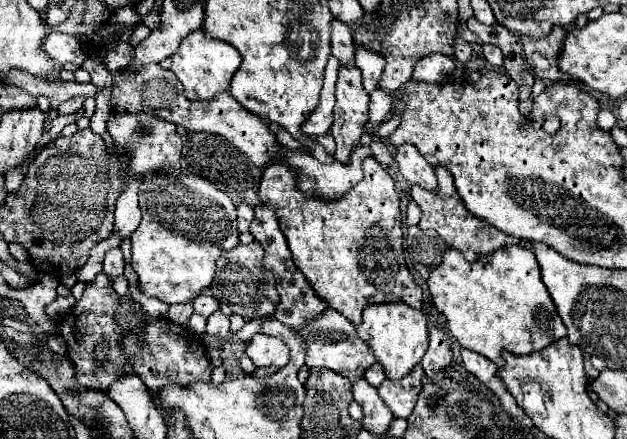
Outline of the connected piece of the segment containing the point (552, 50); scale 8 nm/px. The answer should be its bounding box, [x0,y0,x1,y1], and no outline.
[520,27,570,81]

